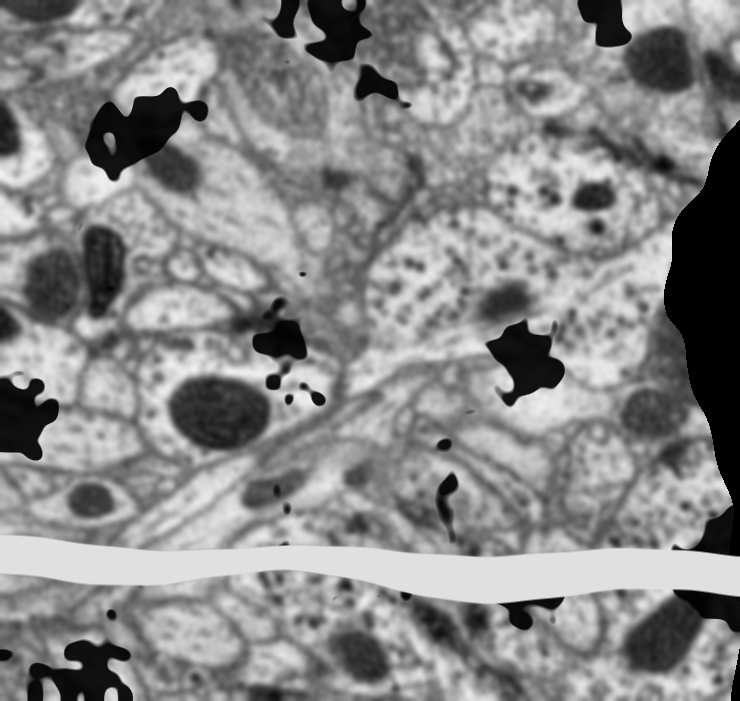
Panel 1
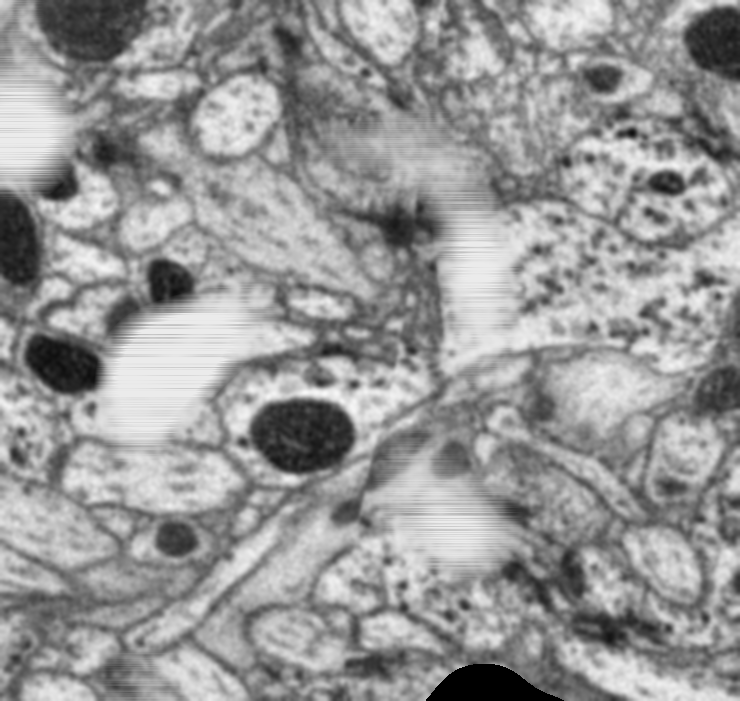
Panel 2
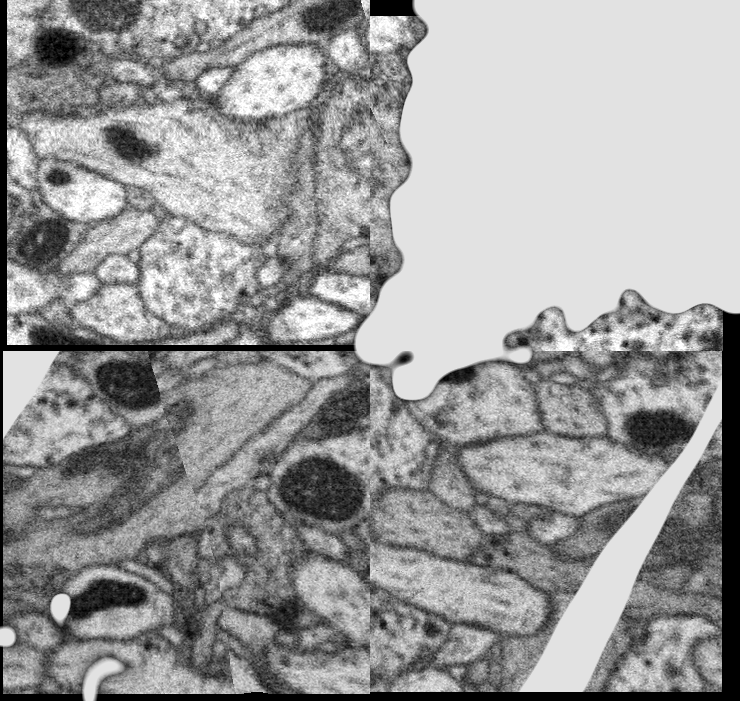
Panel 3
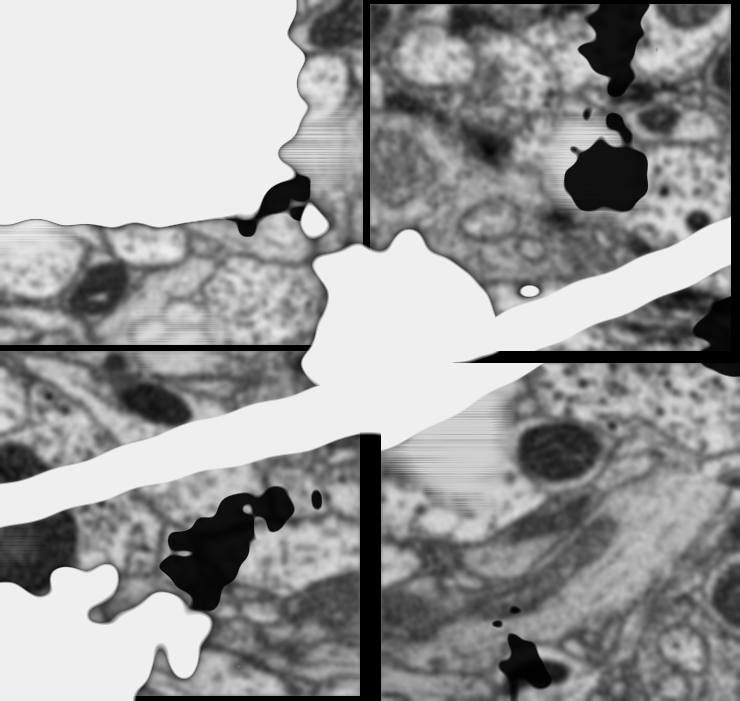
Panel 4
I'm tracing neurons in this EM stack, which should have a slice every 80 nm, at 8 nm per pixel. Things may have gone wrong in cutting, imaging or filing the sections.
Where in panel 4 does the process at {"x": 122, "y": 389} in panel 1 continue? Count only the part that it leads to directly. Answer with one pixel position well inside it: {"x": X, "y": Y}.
{"x": 298, "y": 494}

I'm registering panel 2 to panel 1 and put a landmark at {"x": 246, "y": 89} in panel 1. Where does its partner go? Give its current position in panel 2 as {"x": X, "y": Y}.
{"x": 303, "y": 134}

